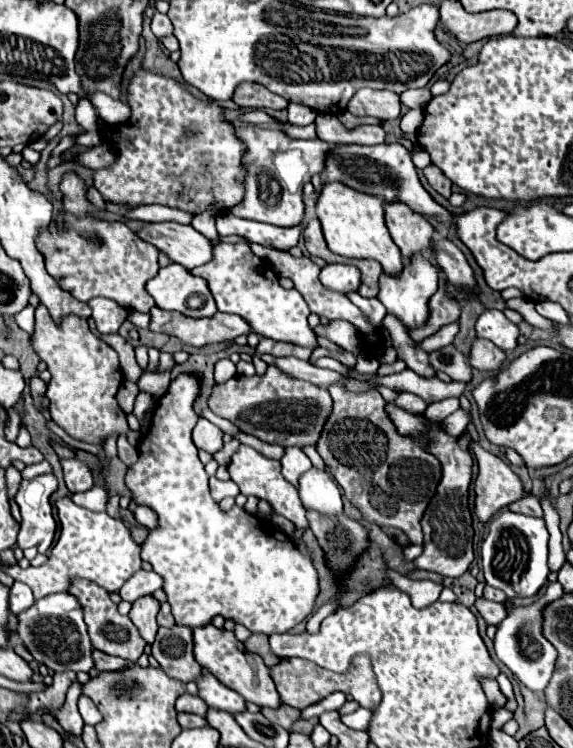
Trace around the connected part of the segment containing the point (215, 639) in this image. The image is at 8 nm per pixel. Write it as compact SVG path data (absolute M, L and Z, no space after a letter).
M209 624L205 628L195 628L193 638L195 638L197 662L203 668L207 668L211 674L215 674L225 686L239 692L247 702L255 702L259 706L269 706L269 708L275 706L277 708L281 704L277 690L275 690L275 684L269 676L269 668L265 666L261 656L253 656L251 652L245 652L243 644L235 638L233 632L217 630L213 624Z

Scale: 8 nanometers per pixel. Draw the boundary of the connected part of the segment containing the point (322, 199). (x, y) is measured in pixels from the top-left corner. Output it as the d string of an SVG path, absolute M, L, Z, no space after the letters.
M327 182L317 198L317 218L331 252L345 258L371 258L383 266L383 272L397 274L401 272L403 262L401 252L397 252L393 240L389 240L389 230L383 222L383 204L381 196L355 192L355 188L349 188L343 182Z

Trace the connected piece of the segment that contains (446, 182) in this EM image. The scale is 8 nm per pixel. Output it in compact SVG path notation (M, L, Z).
M429 164L427 168L423 168L423 174L425 174L427 182L431 184L431 188L437 190L443 198L451 196L451 180L435 164Z

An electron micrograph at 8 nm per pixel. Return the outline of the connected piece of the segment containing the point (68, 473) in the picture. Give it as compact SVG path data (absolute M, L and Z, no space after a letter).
M61 458L61 466L63 466L65 484L71 494L87 492L93 486L91 470L79 458Z

